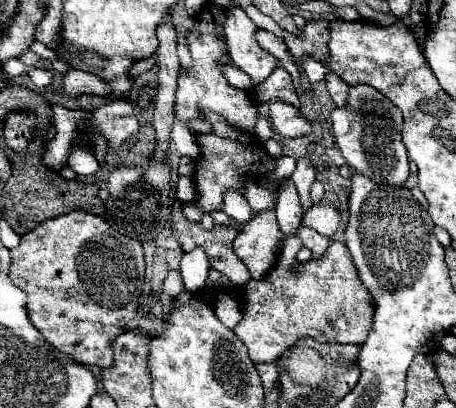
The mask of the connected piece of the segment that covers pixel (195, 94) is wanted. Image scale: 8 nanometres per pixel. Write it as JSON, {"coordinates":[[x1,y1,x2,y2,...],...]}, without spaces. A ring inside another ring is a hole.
{"coordinates":[[197,16,193,24,195,24,195,28,193,28,195,32,191,32,187,36,189,50,191,50,191,56,193,56,193,68,189,72,179,74,175,116,179,120,183,120,185,124,189,124,189,120,199,118,203,110,213,110,213,112,221,114,227,122,235,124,237,128,241,128,245,132,253,132,255,122,259,118,253,98,245,90,237,90,237,88,229,86,229,82,221,74,221,62,225,62,225,60,229,62,221,24,215,22,213,18,205,20,205,16]]}

